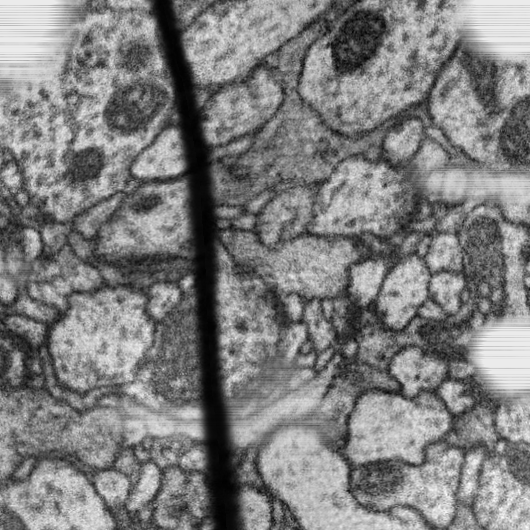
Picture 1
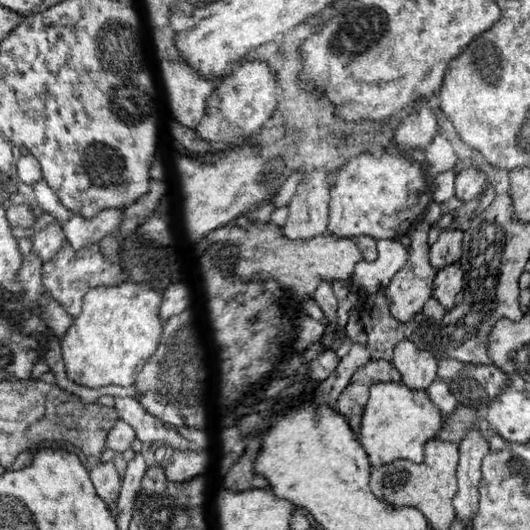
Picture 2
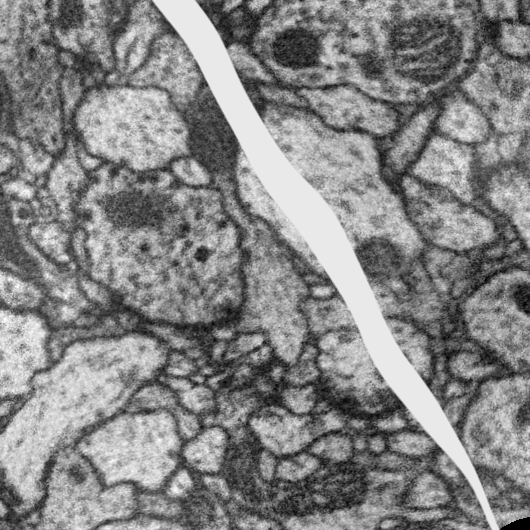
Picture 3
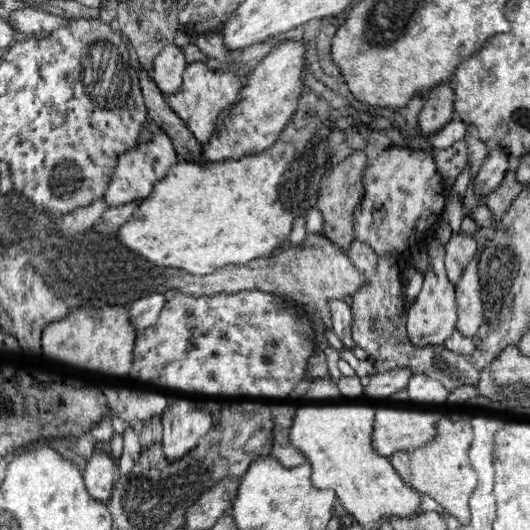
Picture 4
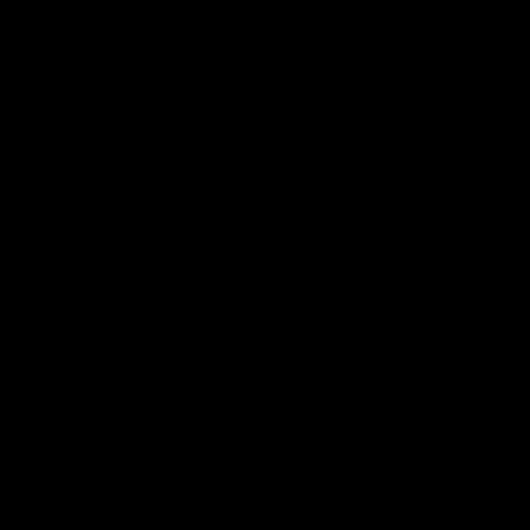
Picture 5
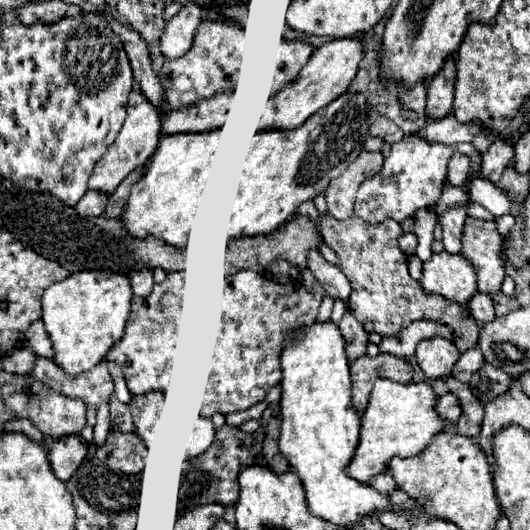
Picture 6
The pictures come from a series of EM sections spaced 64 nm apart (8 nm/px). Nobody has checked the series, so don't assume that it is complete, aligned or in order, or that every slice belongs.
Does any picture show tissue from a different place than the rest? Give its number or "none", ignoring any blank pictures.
none

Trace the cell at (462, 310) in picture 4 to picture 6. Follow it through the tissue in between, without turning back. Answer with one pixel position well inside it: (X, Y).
(482, 245)

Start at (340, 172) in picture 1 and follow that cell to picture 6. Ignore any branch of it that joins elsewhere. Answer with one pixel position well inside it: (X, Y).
(411, 177)

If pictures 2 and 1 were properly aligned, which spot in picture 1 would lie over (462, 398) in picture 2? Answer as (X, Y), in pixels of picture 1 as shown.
(470, 398)

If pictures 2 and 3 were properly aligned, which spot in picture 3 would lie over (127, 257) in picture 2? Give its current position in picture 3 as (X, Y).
(202, 109)

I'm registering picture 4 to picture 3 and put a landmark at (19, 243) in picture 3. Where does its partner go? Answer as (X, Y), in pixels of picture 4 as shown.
(176, 479)

